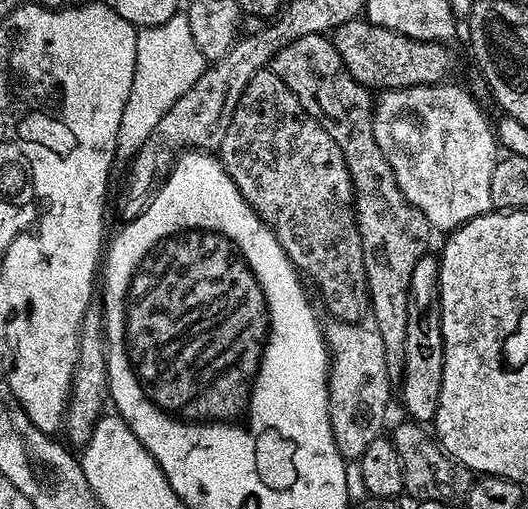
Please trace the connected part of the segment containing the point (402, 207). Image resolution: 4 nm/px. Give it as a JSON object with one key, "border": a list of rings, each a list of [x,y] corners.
{"border":[[[310,34],[293,38],[292,43],[269,63],[277,77],[297,96],[301,108],[333,136],[341,156],[349,168],[355,189],[355,219],[364,250],[364,268],[367,273],[367,291],[370,294],[369,318],[381,332],[385,344],[385,368],[392,380],[402,379],[405,368],[405,332],[409,329],[409,280],[417,260],[428,253],[427,241],[433,227],[420,210],[401,192],[385,152],[377,146],[373,136],[373,94],[362,86],[343,66],[335,51],[334,41],[327,34]]]}

